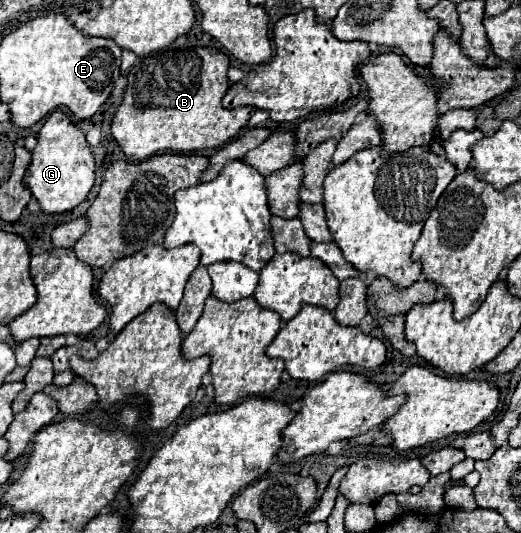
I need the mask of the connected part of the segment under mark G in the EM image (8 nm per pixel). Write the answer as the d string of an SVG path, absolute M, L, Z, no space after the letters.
M52 112L40 128L24 184L46 214L60 214L76 208L82 200L86 200L94 186L94 158L90 156L86 136L64 112Z

